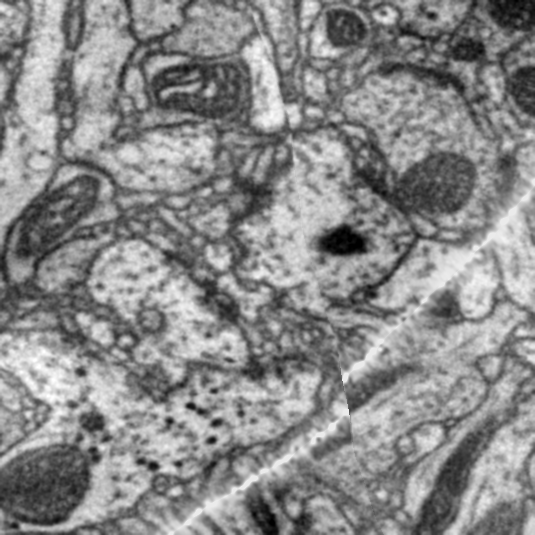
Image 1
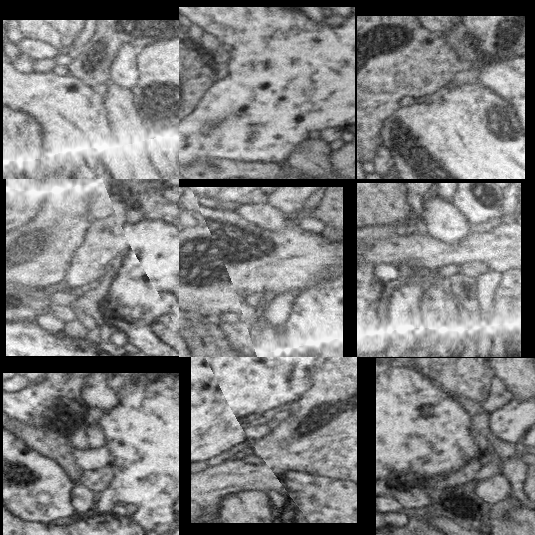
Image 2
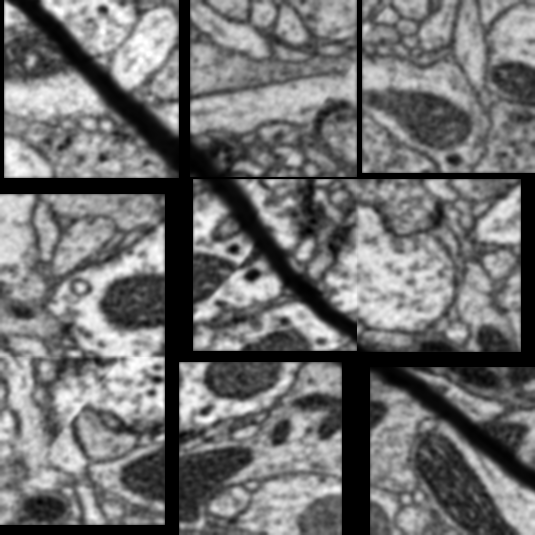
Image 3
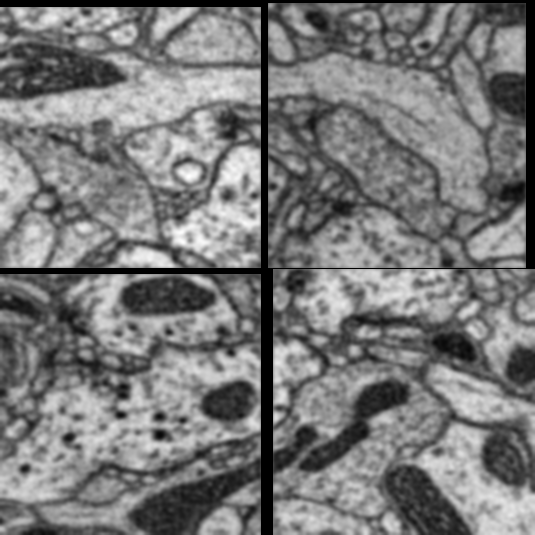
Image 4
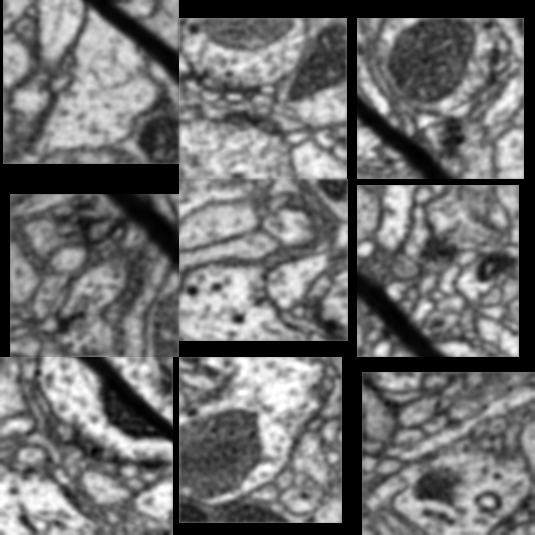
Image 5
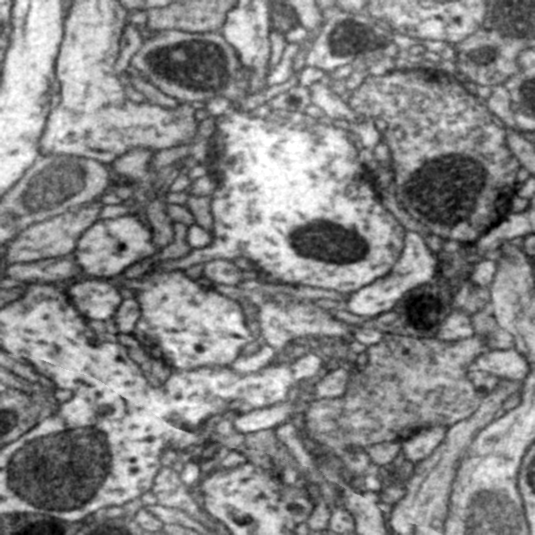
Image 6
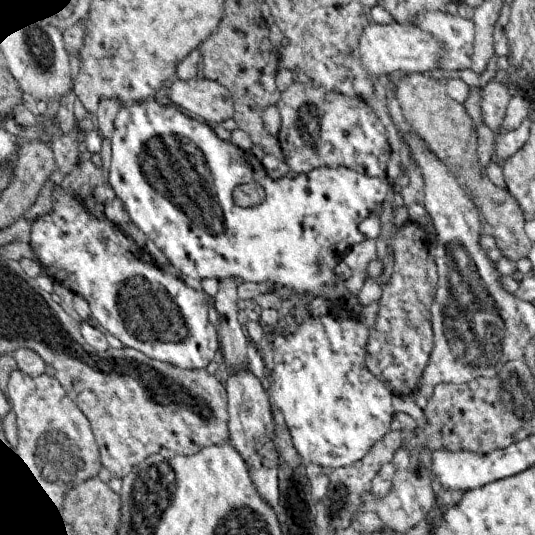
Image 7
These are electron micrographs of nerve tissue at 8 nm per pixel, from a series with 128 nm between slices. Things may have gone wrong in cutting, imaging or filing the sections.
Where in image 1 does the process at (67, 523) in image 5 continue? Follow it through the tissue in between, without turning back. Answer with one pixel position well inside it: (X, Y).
(132, 275)

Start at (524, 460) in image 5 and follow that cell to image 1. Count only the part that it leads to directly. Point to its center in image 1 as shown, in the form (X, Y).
(237, 513)

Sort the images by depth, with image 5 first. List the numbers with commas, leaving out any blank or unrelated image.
5, 6, 1, 2, 4, 3, 7

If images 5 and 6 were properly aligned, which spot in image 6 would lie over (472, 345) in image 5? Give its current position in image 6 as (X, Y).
(329, 126)

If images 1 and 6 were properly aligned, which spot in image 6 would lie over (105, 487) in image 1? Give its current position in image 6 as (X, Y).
(118, 474)

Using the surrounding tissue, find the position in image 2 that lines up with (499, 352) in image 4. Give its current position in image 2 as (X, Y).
(517, 520)

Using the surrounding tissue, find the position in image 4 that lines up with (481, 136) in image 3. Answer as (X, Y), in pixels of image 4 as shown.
(468, 145)

